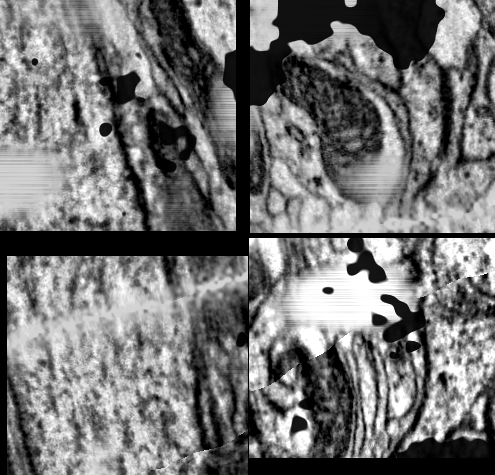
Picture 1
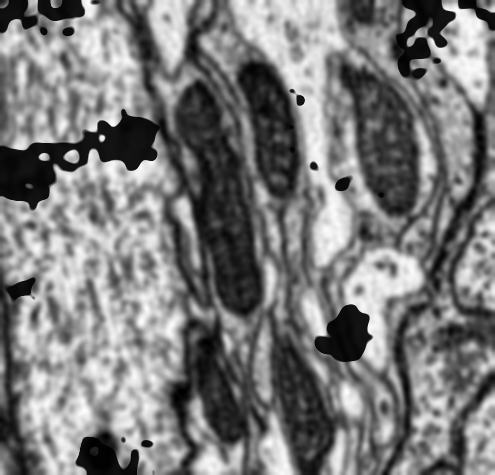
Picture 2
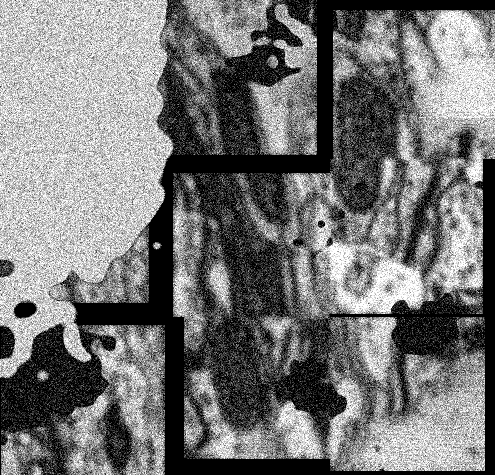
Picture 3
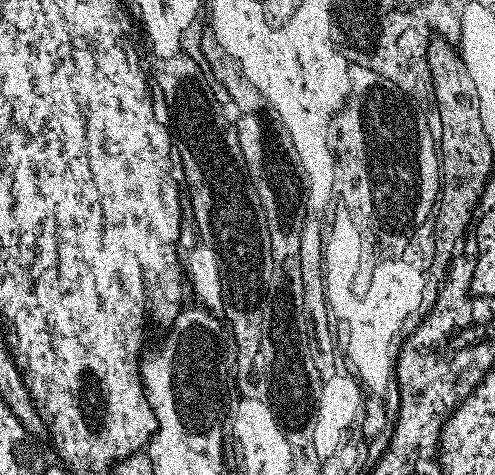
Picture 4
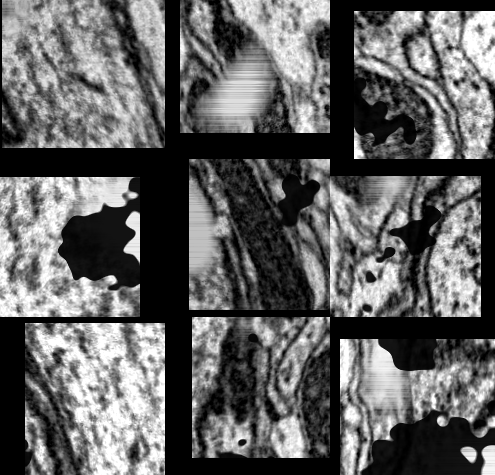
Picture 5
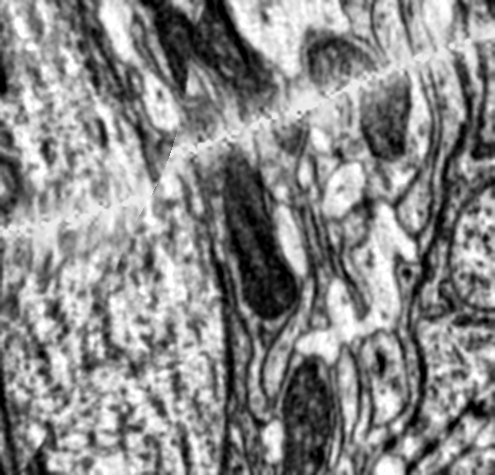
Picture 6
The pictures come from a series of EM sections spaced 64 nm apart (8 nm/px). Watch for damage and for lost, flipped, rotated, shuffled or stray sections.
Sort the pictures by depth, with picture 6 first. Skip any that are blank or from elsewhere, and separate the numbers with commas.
6, 1, 5, 2, 3, 4

